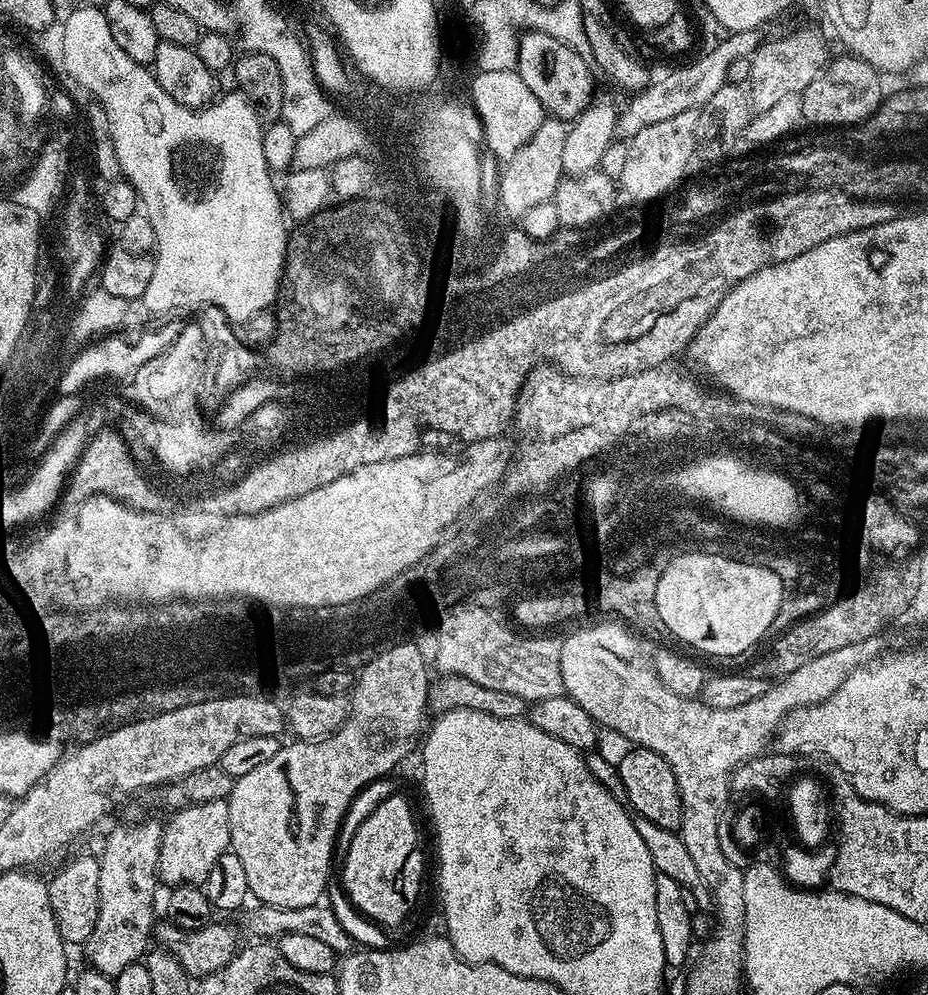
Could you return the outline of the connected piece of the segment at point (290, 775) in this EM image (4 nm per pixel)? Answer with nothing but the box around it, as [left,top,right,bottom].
[227,642,430,908]

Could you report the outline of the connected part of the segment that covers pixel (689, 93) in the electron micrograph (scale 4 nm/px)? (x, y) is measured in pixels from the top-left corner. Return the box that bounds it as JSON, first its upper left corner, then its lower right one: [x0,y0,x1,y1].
[617,30,762,140]

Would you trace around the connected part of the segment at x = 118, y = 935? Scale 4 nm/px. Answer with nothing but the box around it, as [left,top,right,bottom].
[82,820,164,978]

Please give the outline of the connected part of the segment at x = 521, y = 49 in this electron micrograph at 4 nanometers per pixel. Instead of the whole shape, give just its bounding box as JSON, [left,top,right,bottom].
[515,31,596,122]

